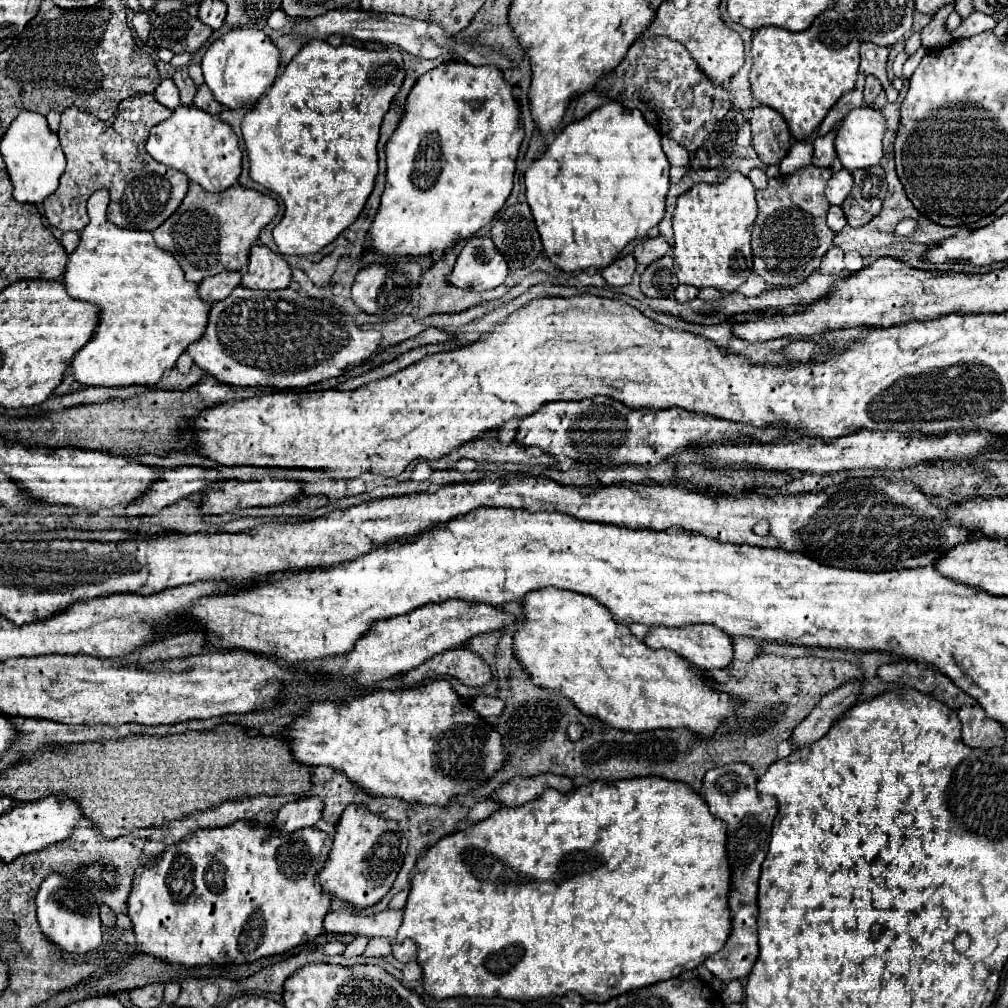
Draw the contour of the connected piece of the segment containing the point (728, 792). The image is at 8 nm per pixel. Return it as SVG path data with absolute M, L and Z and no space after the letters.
M726 764L720 768L708 770L702 782L702 798L706 800L710 814L728 824L728 862L730 862L730 892L728 892L728 908L732 916L732 932L718 954L712 954L704 964L706 968L720 978L722 982L744 980L756 958L758 958L758 878L760 866L768 854L772 820L776 816L776 800L770 796L760 796L756 790L756 774L748 764Z

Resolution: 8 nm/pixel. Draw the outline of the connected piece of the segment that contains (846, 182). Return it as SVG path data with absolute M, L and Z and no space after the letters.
M838 170L832 174L830 182L828 182L828 188L826 188L826 198L830 204L842 204L844 198L850 194L852 190L852 174L848 170Z

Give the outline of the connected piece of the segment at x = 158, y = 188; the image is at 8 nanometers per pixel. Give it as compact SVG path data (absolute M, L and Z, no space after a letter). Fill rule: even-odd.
M136 94L120 102L118 114L106 122L82 110L68 108L62 112L58 138L66 154L66 170L54 194L44 200L44 214L52 226L62 232L84 228L86 196L96 190L110 192L106 216L120 228L128 230L156 230L184 200L188 178L156 162L144 148L152 126L170 118L170 110L154 100L154 94ZM158 194L158 196L156 196Z

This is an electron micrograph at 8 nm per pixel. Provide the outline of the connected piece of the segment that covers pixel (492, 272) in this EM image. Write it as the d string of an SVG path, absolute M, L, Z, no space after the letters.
M470 238L458 254L450 282L476 292L492 290L508 276L508 264L490 238Z

